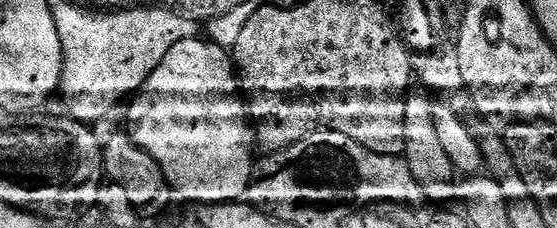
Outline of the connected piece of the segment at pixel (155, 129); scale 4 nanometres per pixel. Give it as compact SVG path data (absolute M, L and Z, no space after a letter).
M194 38L175 42L175 46L171 46L171 50L167 50L167 58L163 58L163 62L159 62L159 66L153 71L151 78L147 78L147 82L141 87L140 92L132 97L131 103L133 105L129 108L129 125L127 125L129 137L133 139L135 146L139 146L147 154L151 154L151 158L155 158L155 162L159 162L161 172L180 199L182 196L185 200L194 200L197 206L208 206L210 204L237 202L248 193L249 177L255 163L255 155L253 156L253 152L255 153L255 132L247 119L247 108L238 92L239 81L235 75L232 55L208 39Z

